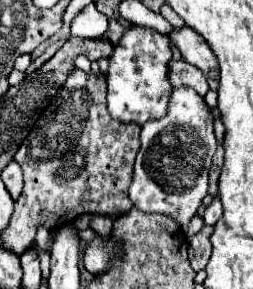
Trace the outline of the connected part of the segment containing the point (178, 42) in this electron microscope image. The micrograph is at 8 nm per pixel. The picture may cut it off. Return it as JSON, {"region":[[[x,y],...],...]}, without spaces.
{"region":[[[188,26],[172,28],[170,40],[182,52],[182,58],[188,64],[194,64],[196,68],[200,68],[206,74],[210,88],[216,90],[218,88],[218,62],[216,62],[216,56],[212,54],[210,46],[206,44],[206,40],[200,34],[196,34],[194,30],[190,30]]]}

